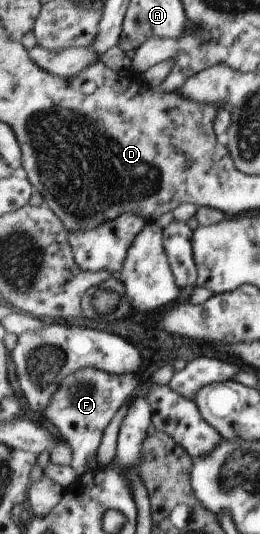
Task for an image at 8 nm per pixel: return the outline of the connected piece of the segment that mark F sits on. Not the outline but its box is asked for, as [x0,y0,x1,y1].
[45,366,143,476]

